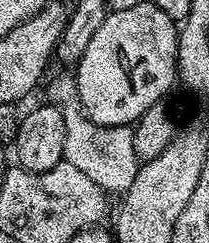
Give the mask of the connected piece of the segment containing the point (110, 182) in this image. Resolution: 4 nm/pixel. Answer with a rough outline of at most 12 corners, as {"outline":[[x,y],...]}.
{"outline":[[74,78],[51,91],[65,117],[65,153],[108,193],[133,185],[141,161],[131,127],[96,127]]}

